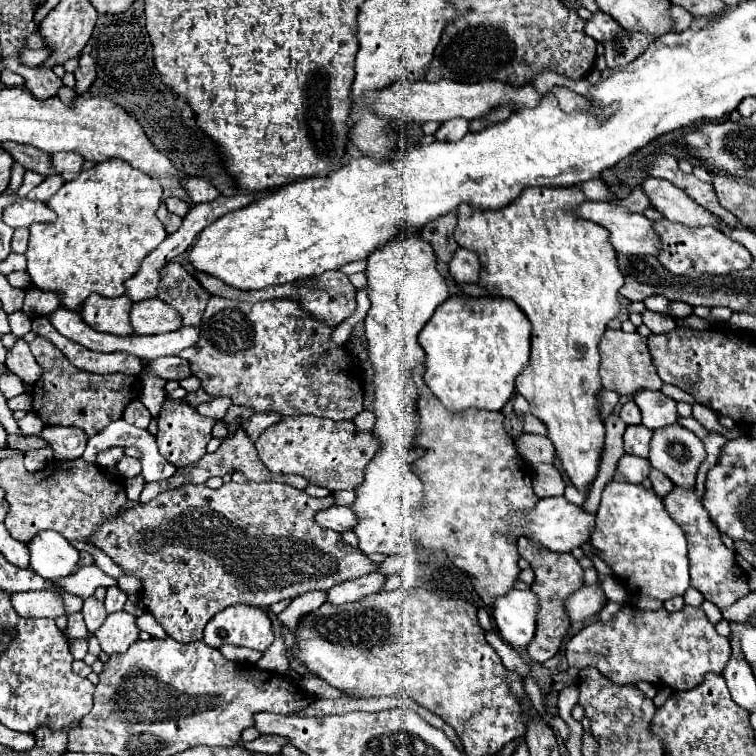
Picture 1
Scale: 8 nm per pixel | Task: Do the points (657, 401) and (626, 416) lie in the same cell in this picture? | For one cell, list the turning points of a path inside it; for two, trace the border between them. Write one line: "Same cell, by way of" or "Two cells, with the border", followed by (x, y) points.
Two cells, with the border (632, 399), (635, 401), (635, 404), (637, 404), (637, 406), (639, 406), (639, 408), (641, 409), (642, 423)

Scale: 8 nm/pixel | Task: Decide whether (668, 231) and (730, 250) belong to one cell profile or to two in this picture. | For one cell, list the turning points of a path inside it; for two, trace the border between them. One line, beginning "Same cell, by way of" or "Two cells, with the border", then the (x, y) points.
Same cell, by way of (701, 243)

